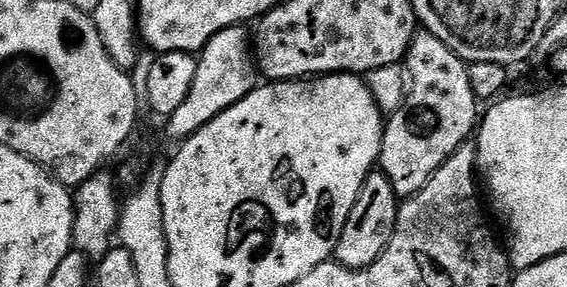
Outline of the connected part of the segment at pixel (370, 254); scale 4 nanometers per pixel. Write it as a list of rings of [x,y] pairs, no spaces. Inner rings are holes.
[[[375,169],[364,181],[360,189],[360,197],[356,205],[352,205],[352,213],[348,213],[348,221],[344,221],[344,233],[340,233],[340,241],[336,245],[333,258],[342,267],[353,271],[368,269],[384,253],[396,229],[396,217],[400,206],[400,196],[392,189],[392,181]]]

